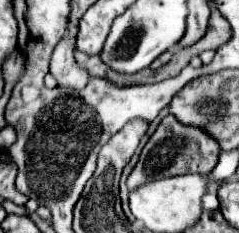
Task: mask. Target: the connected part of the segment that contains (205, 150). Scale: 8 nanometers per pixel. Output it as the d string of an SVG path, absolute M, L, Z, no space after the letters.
M169 114L161 120L161 124L141 150L139 162L135 164L133 172L127 178L127 186L129 190L133 190L157 178L169 178L179 174L209 174L217 164L217 158L219 158L219 144L209 134L193 126L183 126Z

